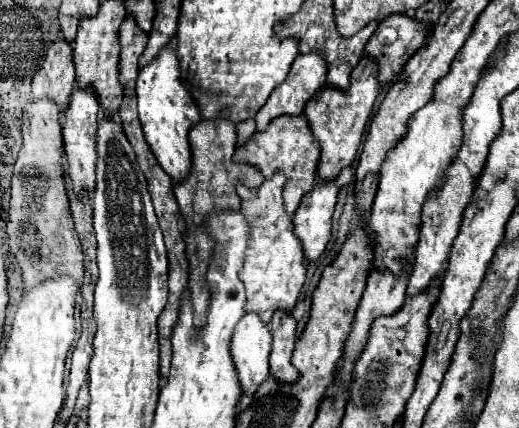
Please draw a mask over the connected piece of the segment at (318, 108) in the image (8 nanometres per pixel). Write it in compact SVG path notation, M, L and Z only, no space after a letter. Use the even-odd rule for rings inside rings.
M362 58L358 66L352 70L350 88L346 92L326 86L306 104L304 114L308 118L308 126L316 142L320 144L320 160L318 160L320 180L334 180L344 168L352 166L352 162L356 160L358 146L362 142L362 134L372 114L378 92L380 84L376 80L376 62L372 58Z

